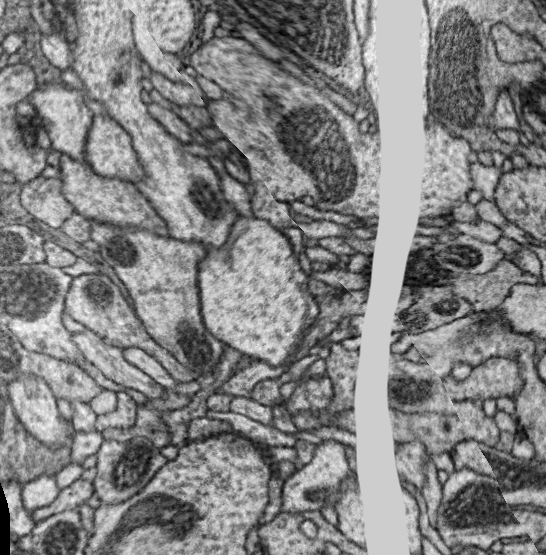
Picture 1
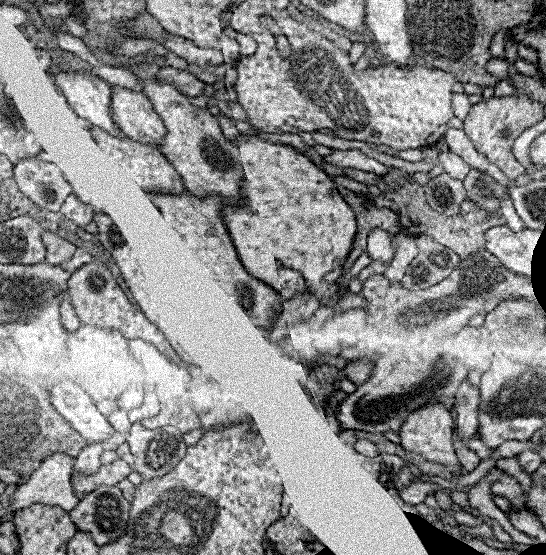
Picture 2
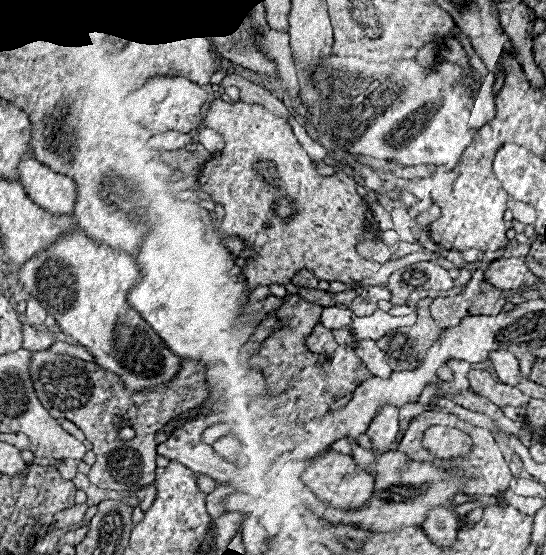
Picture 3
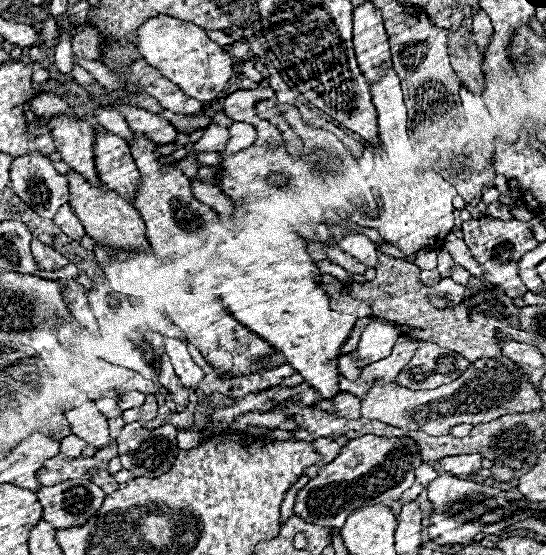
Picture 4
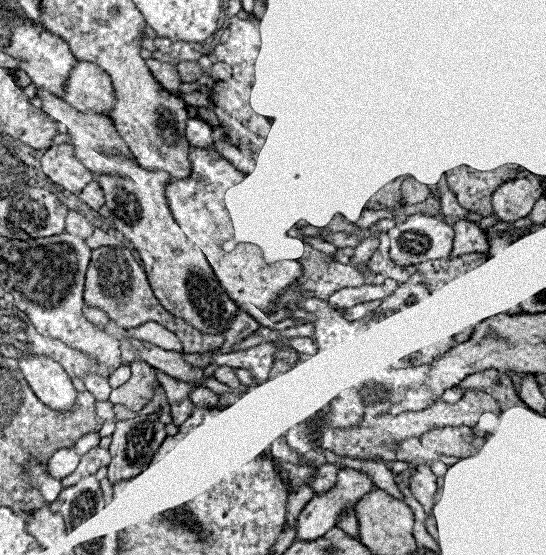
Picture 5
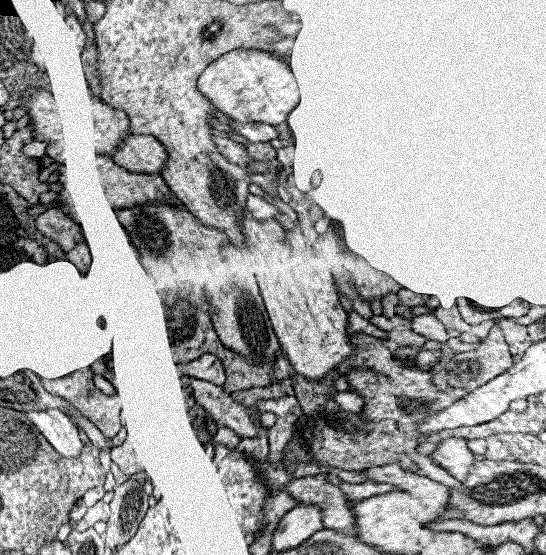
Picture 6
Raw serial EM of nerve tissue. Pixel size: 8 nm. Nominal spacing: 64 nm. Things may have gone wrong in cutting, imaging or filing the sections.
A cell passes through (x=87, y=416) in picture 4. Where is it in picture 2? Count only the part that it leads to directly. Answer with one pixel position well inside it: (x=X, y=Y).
(x=78, y=410)

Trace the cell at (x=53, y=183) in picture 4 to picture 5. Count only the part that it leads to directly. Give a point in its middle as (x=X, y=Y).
(x=58, y=163)

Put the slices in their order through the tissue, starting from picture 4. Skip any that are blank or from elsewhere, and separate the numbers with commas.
4, 2, 1, 5, 6, 3

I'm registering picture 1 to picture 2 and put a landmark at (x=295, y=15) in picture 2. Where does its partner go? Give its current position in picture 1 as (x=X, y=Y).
(x=294, y=77)

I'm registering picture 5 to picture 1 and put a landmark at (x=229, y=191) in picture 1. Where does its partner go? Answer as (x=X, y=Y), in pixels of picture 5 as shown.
(x=195, y=129)

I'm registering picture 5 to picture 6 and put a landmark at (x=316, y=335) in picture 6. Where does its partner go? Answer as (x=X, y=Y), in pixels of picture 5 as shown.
(x=248, y=256)

